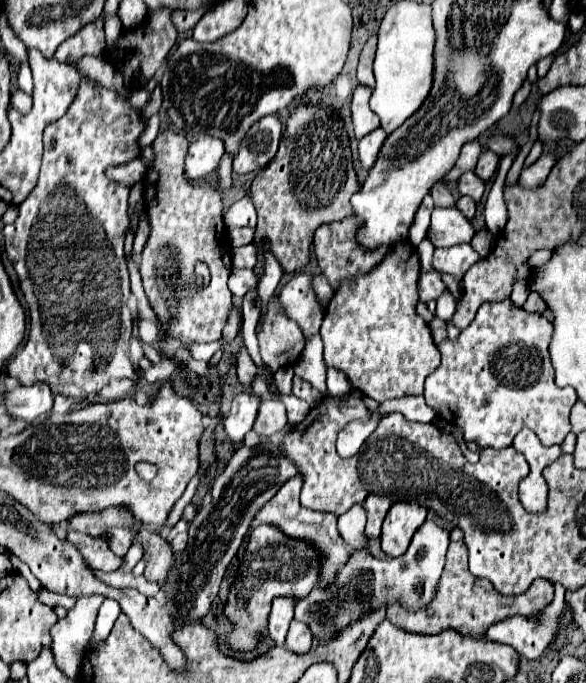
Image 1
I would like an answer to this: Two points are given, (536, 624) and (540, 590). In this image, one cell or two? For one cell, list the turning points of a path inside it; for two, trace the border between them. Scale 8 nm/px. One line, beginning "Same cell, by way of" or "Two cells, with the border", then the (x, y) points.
Two cells, with the border (486, 638), (489, 627), (496, 622), (504, 621), (515, 615), (531, 616), (538, 614), (545, 605), (548, 605), (553, 600), (554, 584)

